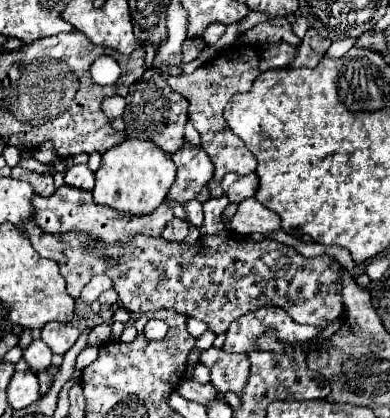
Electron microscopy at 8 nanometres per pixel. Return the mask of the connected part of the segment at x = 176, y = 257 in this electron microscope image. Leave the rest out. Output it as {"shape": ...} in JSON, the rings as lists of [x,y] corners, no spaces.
{"shape":[[[35,224],[29,228],[29,240],[33,248],[43,256],[59,264],[67,282],[67,292],[79,298],[81,288],[93,278],[93,274],[107,274],[113,280],[113,288],[119,294],[119,302],[131,314],[155,312],[159,308],[173,308],[197,320],[203,320],[211,332],[227,332],[229,324],[245,312],[261,306],[283,306],[287,314],[301,324],[325,328],[343,310],[339,262],[331,256],[303,258],[293,246],[279,242],[253,242],[249,236],[241,236],[231,230],[223,230],[217,236],[201,238],[193,246],[179,242],[167,242],[163,238],[137,236],[125,248],[103,246],[91,236],[53,236],[43,232],[39,236]]]}

